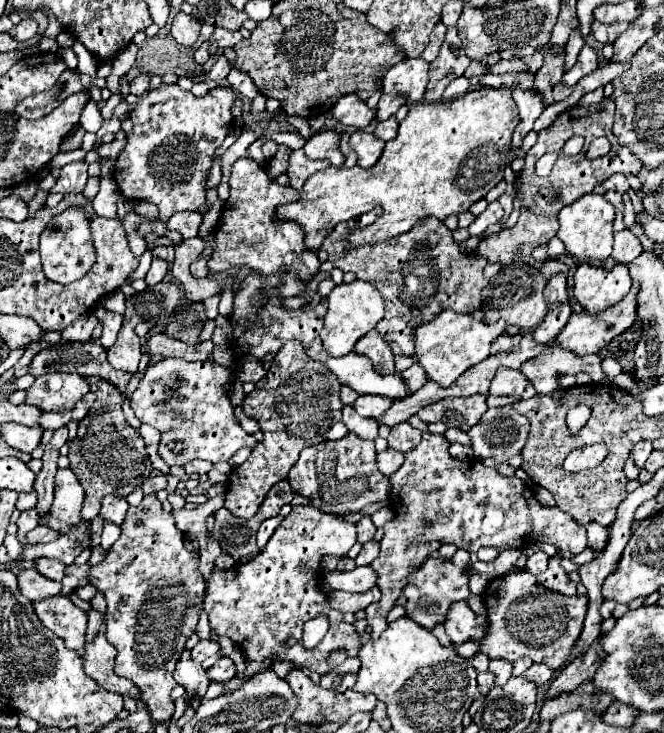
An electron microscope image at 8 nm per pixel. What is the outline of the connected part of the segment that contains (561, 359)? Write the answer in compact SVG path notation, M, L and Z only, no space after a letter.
M553 344L549 352L541 352L539 356L527 360L521 366L521 372L529 378L529 382L535 386L537 394L549 394L557 390L557 372L563 374L587 373L593 382L601 382L601 356L599 356L599 372L591 370L591 356L573 356L573 352L563 350L561 346Z

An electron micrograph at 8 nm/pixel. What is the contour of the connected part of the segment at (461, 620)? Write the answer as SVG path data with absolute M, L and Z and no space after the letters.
M455 604L449 610L449 620L445 620L443 626L455 644L463 644L467 640L477 640L481 644L481 640L487 634L489 622L485 620L483 624L477 624L475 612L469 610L467 604Z

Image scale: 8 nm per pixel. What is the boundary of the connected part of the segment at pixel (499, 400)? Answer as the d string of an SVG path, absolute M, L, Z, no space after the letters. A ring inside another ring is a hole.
M487 395L487 406L491 407L503 407L506 405L515 404L519 402L520 398L514 398L512 396L491 396Z

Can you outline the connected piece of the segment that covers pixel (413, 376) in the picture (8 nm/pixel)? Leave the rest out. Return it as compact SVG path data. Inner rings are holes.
M413 364L409 370L399 372L399 374L401 374L401 378L409 384L409 388L413 388L413 392L427 382L427 374L425 374L425 370L423 370L419 364Z

